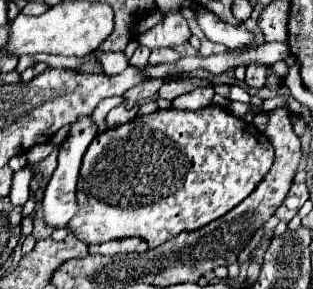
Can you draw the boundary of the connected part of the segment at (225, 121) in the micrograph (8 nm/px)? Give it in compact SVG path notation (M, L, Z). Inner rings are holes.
M207 106L207 108L195 110L195 112L169 108L169 110L157 110L157 112L149 114L149 116L135 116L133 120L129 120L123 126L117 126L117 128L101 132L91 142L91 148L87 148L87 152L83 156L81 172L79 172L79 184L77 184L77 204L79 204L79 210L69 220L67 230L71 234L75 234L85 244L103 244L103 242L109 242L109 240L121 240L121 238L137 236L137 238L143 238L149 244L149 248L155 248L155 246L163 244L163 240L169 240L169 238L173 238L173 236L177 236L177 234L181 234L185 230L197 230L197 228L217 220L219 216L223 216L231 208L235 208L239 202L243 202L259 186L259 182L265 178L265 174L271 170L273 158L275 158L275 154L273 154L271 142L257 128L253 128L247 122L243 122L243 118L237 118L237 116L229 114L221 106Z

